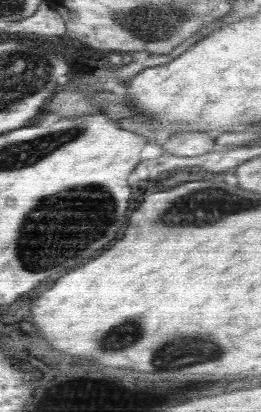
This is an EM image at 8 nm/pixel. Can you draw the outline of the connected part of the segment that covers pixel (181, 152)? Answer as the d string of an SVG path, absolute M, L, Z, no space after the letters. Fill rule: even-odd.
M205 131L173 135L162 144L164 154L175 156L201 156L213 151L215 134Z

